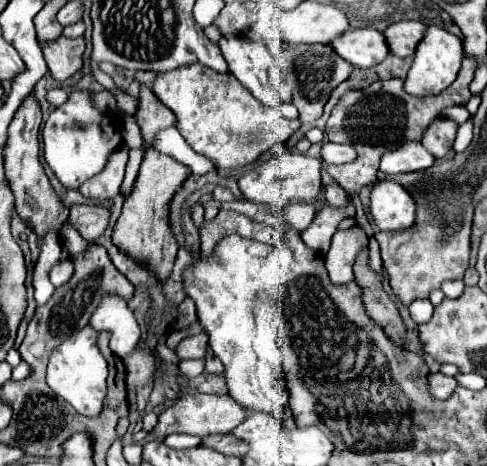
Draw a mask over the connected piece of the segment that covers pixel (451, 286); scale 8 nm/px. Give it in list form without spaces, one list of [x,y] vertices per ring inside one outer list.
[[[444,281],[444,283],[440,285],[440,291],[442,291],[446,297],[456,299],[456,297],[462,295],[462,291],[464,291],[464,283],[462,283],[462,281]]]

